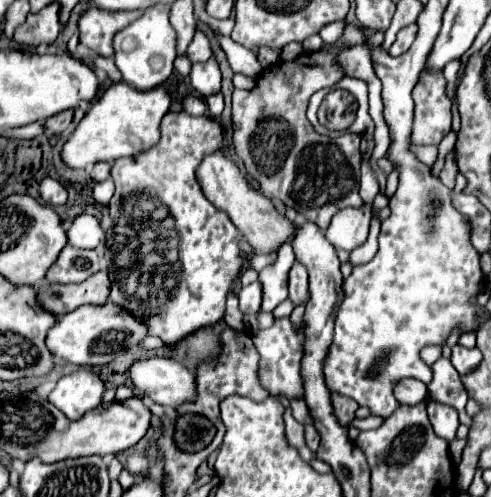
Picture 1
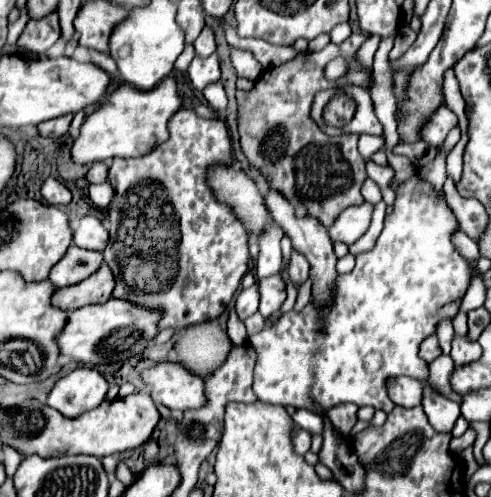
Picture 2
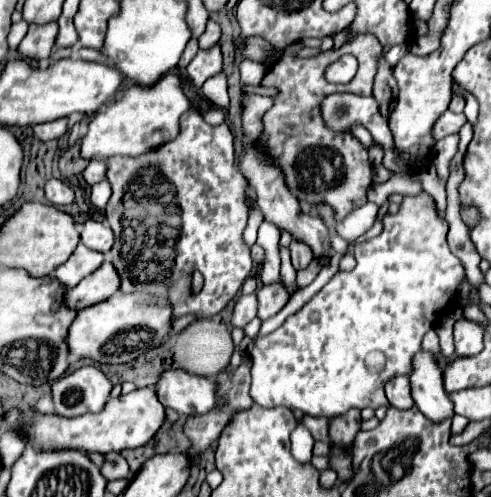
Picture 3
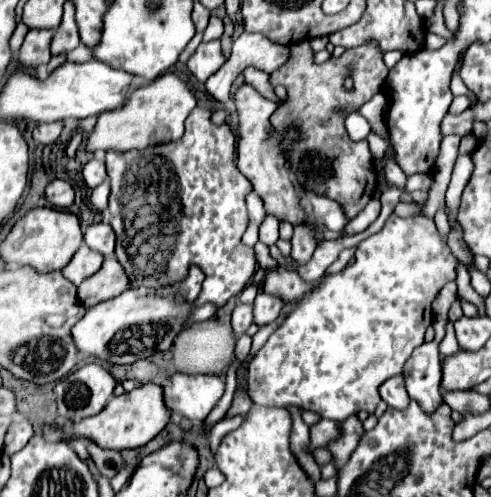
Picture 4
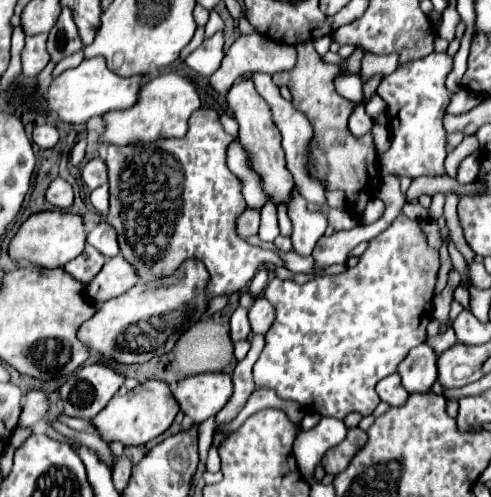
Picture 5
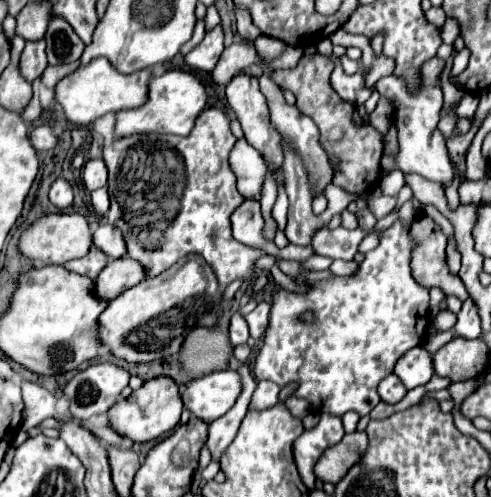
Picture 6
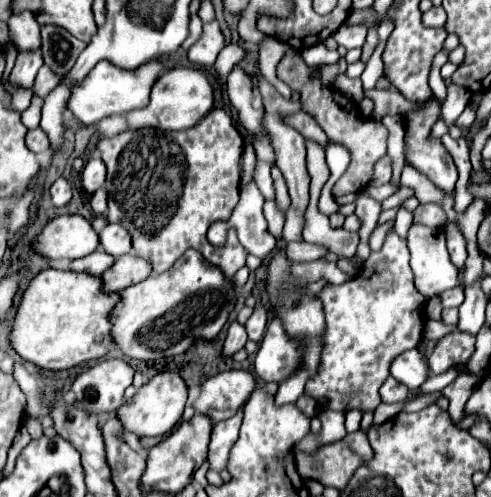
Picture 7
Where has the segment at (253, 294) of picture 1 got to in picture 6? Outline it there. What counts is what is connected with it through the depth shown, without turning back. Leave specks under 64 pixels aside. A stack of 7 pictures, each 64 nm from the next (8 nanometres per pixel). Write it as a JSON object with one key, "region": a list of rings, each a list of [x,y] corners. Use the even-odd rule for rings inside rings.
{"region":[[[236,312],[230,320],[230,344],[236,348],[248,340],[248,326],[246,320]]]}

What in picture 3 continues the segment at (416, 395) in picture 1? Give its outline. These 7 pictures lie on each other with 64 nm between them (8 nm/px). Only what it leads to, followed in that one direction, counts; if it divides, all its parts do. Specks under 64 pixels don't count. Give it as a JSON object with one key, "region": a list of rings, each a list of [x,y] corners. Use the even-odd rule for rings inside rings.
{"region":[[[396,376],[392,380],[388,380],[386,384],[386,398],[390,402],[390,406],[406,410],[414,406],[414,400],[410,396],[410,388],[408,388],[408,376]]]}

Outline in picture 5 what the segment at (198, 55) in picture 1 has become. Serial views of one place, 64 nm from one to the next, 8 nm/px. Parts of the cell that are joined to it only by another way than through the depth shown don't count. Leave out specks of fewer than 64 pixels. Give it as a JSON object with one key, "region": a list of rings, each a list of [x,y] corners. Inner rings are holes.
{"region":[[[212,10],[212,12],[210,12],[210,20],[208,20],[208,24],[206,24],[206,36],[212,36],[214,32],[218,32],[218,30],[222,30],[222,28],[224,28],[222,18],[218,16],[216,10]]]}

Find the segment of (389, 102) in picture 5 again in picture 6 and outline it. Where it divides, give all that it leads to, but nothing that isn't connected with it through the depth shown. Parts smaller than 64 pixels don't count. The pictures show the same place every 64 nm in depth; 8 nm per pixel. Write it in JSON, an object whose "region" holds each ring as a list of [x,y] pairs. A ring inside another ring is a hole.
{"region":[[[432,58],[428,64],[424,64],[422,68],[422,90],[418,94],[410,94],[406,84],[396,78],[396,76],[384,76],[380,78],[374,88],[398,102],[396,110],[394,110],[394,124],[398,128],[398,142],[400,142],[400,152],[396,158],[392,156],[384,156],[382,160],[382,168],[392,170],[392,168],[400,168],[402,172],[416,172],[432,182],[440,182],[442,186],[450,186],[454,182],[454,166],[450,162],[446,144],[444,144],[444,136],[436,130],[436,124],[440,120],[440,110],[442,110],[442,90],[438,84],[440,72],[444,68],[444,62],[438,58]]]}

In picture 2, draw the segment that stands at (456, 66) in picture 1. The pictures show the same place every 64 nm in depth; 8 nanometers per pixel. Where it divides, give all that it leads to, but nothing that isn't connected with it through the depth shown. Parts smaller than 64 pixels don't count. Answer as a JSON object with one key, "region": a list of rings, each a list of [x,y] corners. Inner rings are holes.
{"region":[[[452,70],[446,72],[444,76],[444,96],[446,96],[446,106],[454,112],[464,112],[464,98],[458,90],[458,82],[456,82],[456,76]]]}

